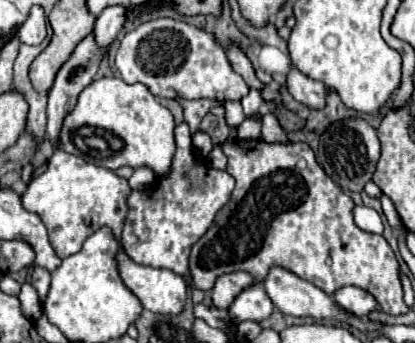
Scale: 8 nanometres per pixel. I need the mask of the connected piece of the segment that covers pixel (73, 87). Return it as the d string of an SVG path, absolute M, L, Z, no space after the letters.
M90 36L86 40L82 40L82 44L78 44L78 48L74 50L74 54L70 56L70 60L60 68L58 76L56 76L56 82L48 94L48 128L46 128L46 138L58 146L60 144L60 128L62 128L62 120L66 118L66 114L70 114L78 102L78 94L92 82L98 66L100 66L100 60L104 58L104 52L102 56L98 56L98 52L94 52L94 40L90 40Z

